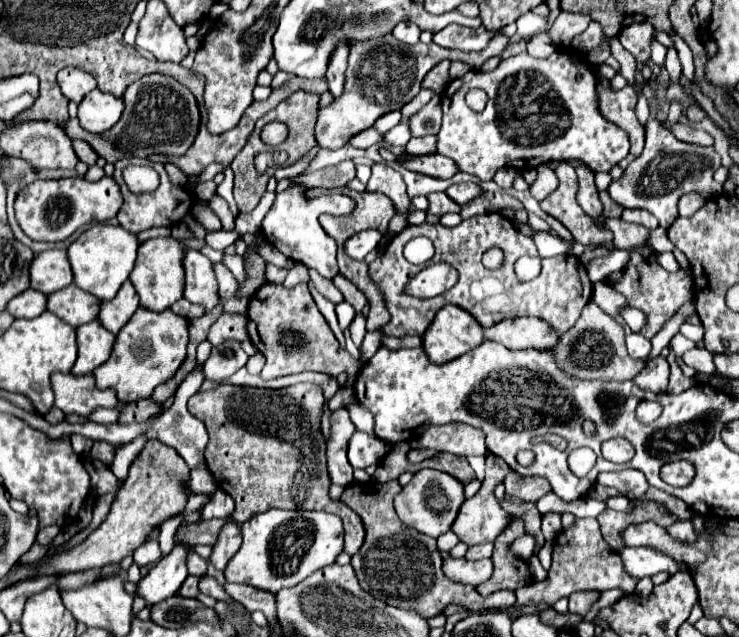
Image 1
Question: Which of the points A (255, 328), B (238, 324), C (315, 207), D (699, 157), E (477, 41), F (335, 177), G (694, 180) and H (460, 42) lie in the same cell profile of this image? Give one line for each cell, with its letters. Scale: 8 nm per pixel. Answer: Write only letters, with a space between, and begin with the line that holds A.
A
B
C
D G
E H
F

